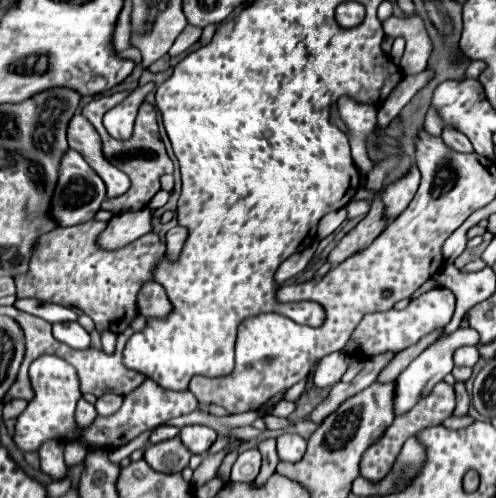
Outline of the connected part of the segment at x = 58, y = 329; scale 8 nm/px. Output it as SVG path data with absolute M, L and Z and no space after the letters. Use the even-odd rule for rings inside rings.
M60 322L60 324L54 324L52 330L60 342L64 342L72 348L84 350L90 346L90 334L78 322Z

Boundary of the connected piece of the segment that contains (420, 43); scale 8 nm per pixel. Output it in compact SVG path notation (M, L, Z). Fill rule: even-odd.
M418 15L414 18L391 16L382 25L385 35L398 35L406 40L406 52L402 56L400 70L408 74L422 72L430 58L430 40Z

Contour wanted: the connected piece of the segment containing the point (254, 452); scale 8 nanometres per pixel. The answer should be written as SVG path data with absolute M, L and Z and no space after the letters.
M250 448L238 454L238 460L232 466L230 480L234 482L252 482L260 472L260 452L258 448Z

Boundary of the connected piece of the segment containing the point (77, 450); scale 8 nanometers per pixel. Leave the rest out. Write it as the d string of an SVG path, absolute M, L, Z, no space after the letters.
M68 446L68 448L64 450L64 458L66 458L66 464L68 464L68 466L80 464L86 454L88 454L88 450L84 450L82 446Z

